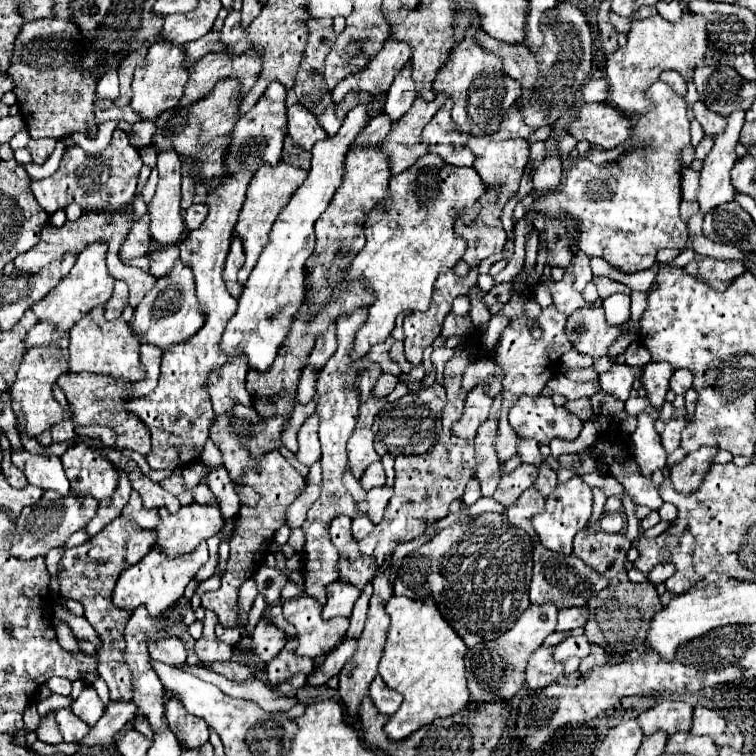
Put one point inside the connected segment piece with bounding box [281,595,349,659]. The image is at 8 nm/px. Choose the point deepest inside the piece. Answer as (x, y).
(316, 635)

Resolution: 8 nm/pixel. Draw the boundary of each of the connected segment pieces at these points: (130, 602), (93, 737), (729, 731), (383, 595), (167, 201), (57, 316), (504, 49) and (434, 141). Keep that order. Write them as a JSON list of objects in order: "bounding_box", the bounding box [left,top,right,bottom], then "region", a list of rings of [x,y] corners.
[{"bounding_box":[113,541,209,615],"region":[[[201,541],[201,545],[197,545],[197,549],[193,549],[193,553],[181,555],[181,557],[165,557],[165,553],[155,545],[141,563],[135,563],[133,567],[127,567],[117,581],[115,593],[113,593],[113,601],[117,607],[121,609],[135,609],[139,605],[145,605],[149,609],[151,615],[159,615],[165,609],[169,609],[171,605],[177,603],[177,599],[183,595],[187,583],[195,577],[195,573],[207,563],[209,553],[207,553],[207,543]]]},{"bounding_box":[81,701,137,749],"region":[[[109,701],[105,715],[97,721],[97,725],[89,731],[89,735],[81,741],[81,749],[101,745],[101,747],[115,747],[113,737],[115,733],[129,721],[135,719],[137,715],[137,705],[133,701]]]},{"bounding_box":[689,705,743,751],"region":[[[699,705],[693,707],[693,725],[691,725],[689,733],[707,735],[713,739],[713,743],[717,747],[729,745],[735,751],[739,751],[743,747],[743,735],[739,733],[739,729],[733,723],[719,717],[717,711],[711,711],[711,709],[705,709]]]},{"bounding_box":[339,569,393,715],"region":[[[389,569],[373,579],[373,589],[375,591],[373,591],[373,597],[369,601],[369,613],[367,613],[365,629],[363,629],[361,637],[357,639],[357,651],[345,663],[345,667],[339,673],[339,695],[345,701],[345,707],[347,707],[349,715],[357,715],[363,697],[369,693],[369,685],[371,685],[371,681],[377,675],[377,665],[379,665],[379,659],[381,659],[381,649],[385,645],[385,637],[387,637],[387,629],[389,629],[389,615],[385,613],[385,603],[393,595],[393,587],[391,587],[391,581],[389,581]]]},{"bounding_box":[147,149,185,245],"region":[[[175,149],[159,151],[157,153],[157,169],[159,169],[159,183],[155,197],[147,205],[151,213],[151,237],[157,245],[173,245],[181,239],[181,233],[185,229],[183,213],[181,213],[181,161]]]},{"bounding_box":[31,243,113,331],"region":[[[93,243],[85,251],[79,253],[73,269],[67,277],[63,277],[55,287],[53,293],[47,293],[45,299],[35,303],[31,309],[41,321],[53,321],[59,331],[69,331],[73,321],[79,321],[85,313],[89,313],[97,305],[105,305],[113,293],[113,277],[107,271],[105,265],[107,245],[105,243]]]},{"bounding_box":[477,31,539,99],"region":[[[485,31],[477,33],[477,41],[489,49],[491,53],[495,53],[497,57],[501,57],[503,67],[507,69],[507,73],[517,79],[523,87],[523,99],[527,99],[533,91],[533,85],[537,81],[539,75],[539,65],[537,59],[533,57],[533,53],[529,55],[529,51],[525,47],[517,47],[517,45],[505,45],[501,41],[495,41],[493,37],[489,37]]]},{"bounding_box":[423,99,475,167],"region":[[[447,99],[445,105],[433,115],[433,119],[423,129],[423,139],[429,141],[429,153],[439,155],[445,163],[455,167],[473,167],[475,155],[467,147],[469,139],[467,133],[459,133],[457,125],[451,119],[453,101]]]}]

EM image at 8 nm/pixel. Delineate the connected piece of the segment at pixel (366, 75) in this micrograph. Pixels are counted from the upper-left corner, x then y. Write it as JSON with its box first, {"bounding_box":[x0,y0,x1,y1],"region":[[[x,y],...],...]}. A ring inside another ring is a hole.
{"bounding_box":[333,35,411,101],"region":[[[389,35],[381,47],[381,51],[377,53],[377,57],[373,57],[365,69],[347,75],[345,79],[341,79],[337,83],[337,87],[333,89],[333,101],[341,101],[351,89],[365,89],[371,95],[375,95],[377,87],[381,87],[383,91],[389,89],[389,85],[393,83],[395,75],[401,71],[401,67],[411,59],[411,45],[399,41],[397,37]]]}

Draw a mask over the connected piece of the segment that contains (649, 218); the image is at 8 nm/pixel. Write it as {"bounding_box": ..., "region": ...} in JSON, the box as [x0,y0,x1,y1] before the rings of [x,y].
{"bounding_box":[495,81,691,285],"region":[[[663,81],[655,83],[649,93],[653,99],[653,109],[647,111],[637,119],[633,125],[633,147],[627,149],[621,157],[617,157],[615,163],[607,163],[605,167],[597,167],[585,158],[581,157],[573,163],[569,171],[565,171],[561,179],[561,189],[555,193],[541,195],[539,201],[533,203],[533,209],[527,213],[525,219],[521,219],[515,227],[515,253],[509,259],[507,267],[497,273],[495,285],[499,283],[511,283],[517,273],[521,273],[525,263],[525,237],[529,233],[529,225],[533,223],[533,217],[537,213],[545,213],[549,217],[559,217],[563,213],[571,215],[575,221],[581,223],[579,231],[579,249],[587,257],[601,257],[609,265],[617,267],[621,273],[637,273],[645,271],[655,265],[655,255],[659,249],[685,249],[687,243],[687,225],[679,219],[679,203],[681,203],[681,161],[679,153],[683,147],[691,143],[689,135],[689,119],[687,119],[687,103],[681,95],[675,95],[669,85]]]}

